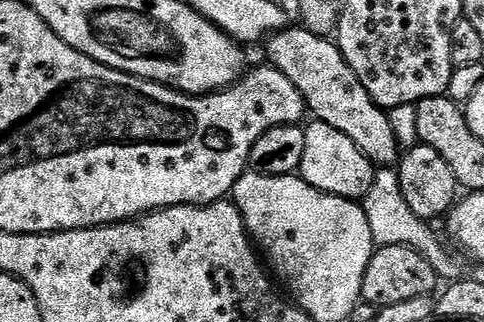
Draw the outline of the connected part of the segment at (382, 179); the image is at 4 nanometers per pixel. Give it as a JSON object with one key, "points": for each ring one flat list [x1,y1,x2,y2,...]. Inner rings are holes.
{"points":[[381,168,374,173,373,183,363,199,363,209,367,216,367,225,371,228,374,247,387,245,405,245,414,249,424,260,430,262,431,267,437,273,438,279,446,283,458,282,466,277,467,270,464,270,455,259,449,255,449,250,437,239,437,234,432,229,430,223,423,221,415,212,411,212,411,207,407,205,407,200,403,196,403,188,399,188,399,176,396,169]]}

